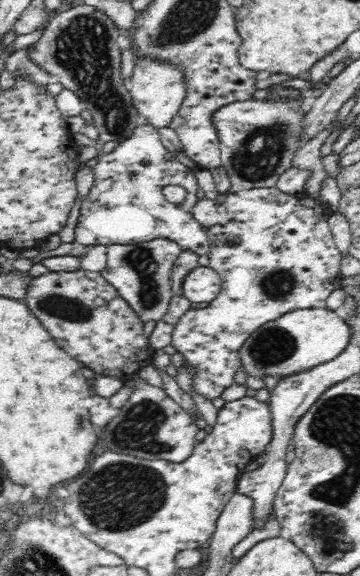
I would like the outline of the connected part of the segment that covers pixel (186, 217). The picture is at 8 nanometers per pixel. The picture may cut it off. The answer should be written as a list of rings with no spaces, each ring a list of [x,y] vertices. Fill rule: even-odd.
[[[147,123],[136,126],[127,138],[117,141],[111,152],[99,156],[94,166],[95,182],[82,200],[74,240],[92,246],[168,238],[184,250],[192,250],[199,256],[208,255],[211,248],[208,227],[199,224],[192,213],[199,189],[195,172],[200,168],[187,158],[187,154],[171,152],[163,147],[155,127]],[[168,185],[177,185],[187,191],[183,204],[169,203],[163,196],[163,189]]]

